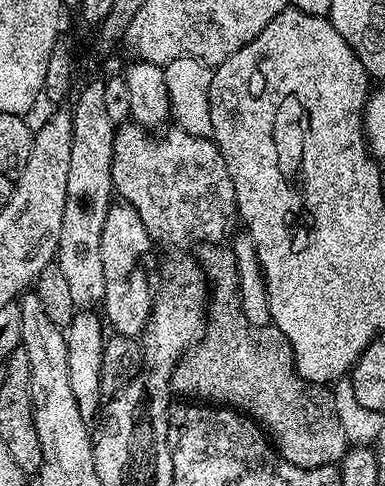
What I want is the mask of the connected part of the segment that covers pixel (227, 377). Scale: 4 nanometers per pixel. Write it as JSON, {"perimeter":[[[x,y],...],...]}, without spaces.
{"perimeter":[[[239,288],[215,289],[210,293],[210,304],[206,309],[204,336],[181,357],[172,372],[171,392],[185,393],[185,398],[200,403],[211,403],[216,407],[235,409],[259,423],[270,434],[277,453],[291,465],[303,469],[317,469],[323,465],[336,465],[350,448],[342,423],[335,409],[331,388],[315,385],[296,374],[296,360],[290,347],[290,339],[271,323],[255,325],[246,319],[242,311]]]}

